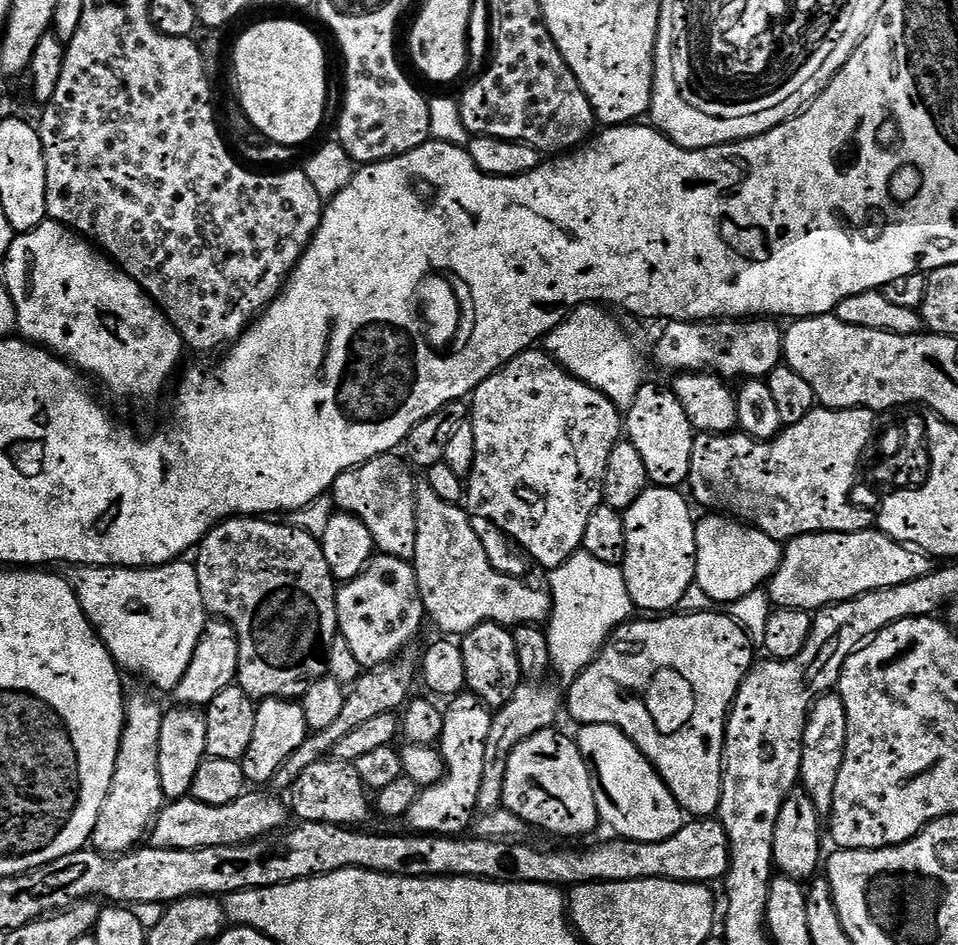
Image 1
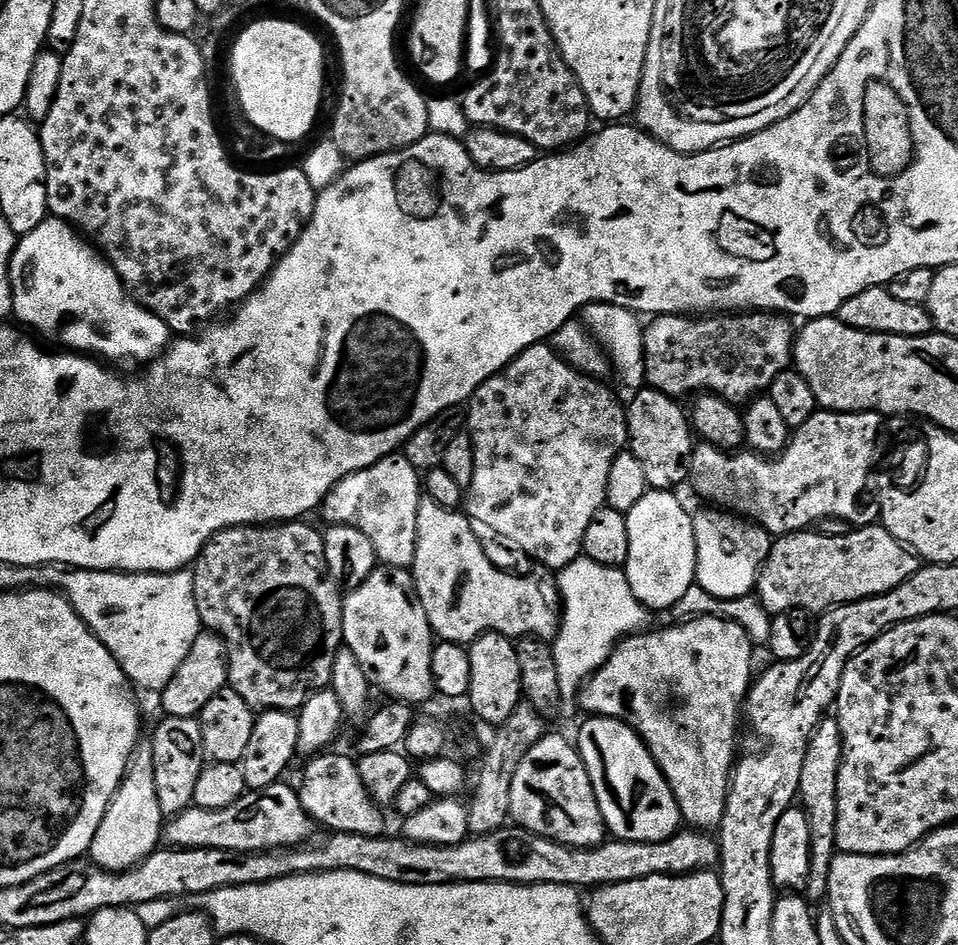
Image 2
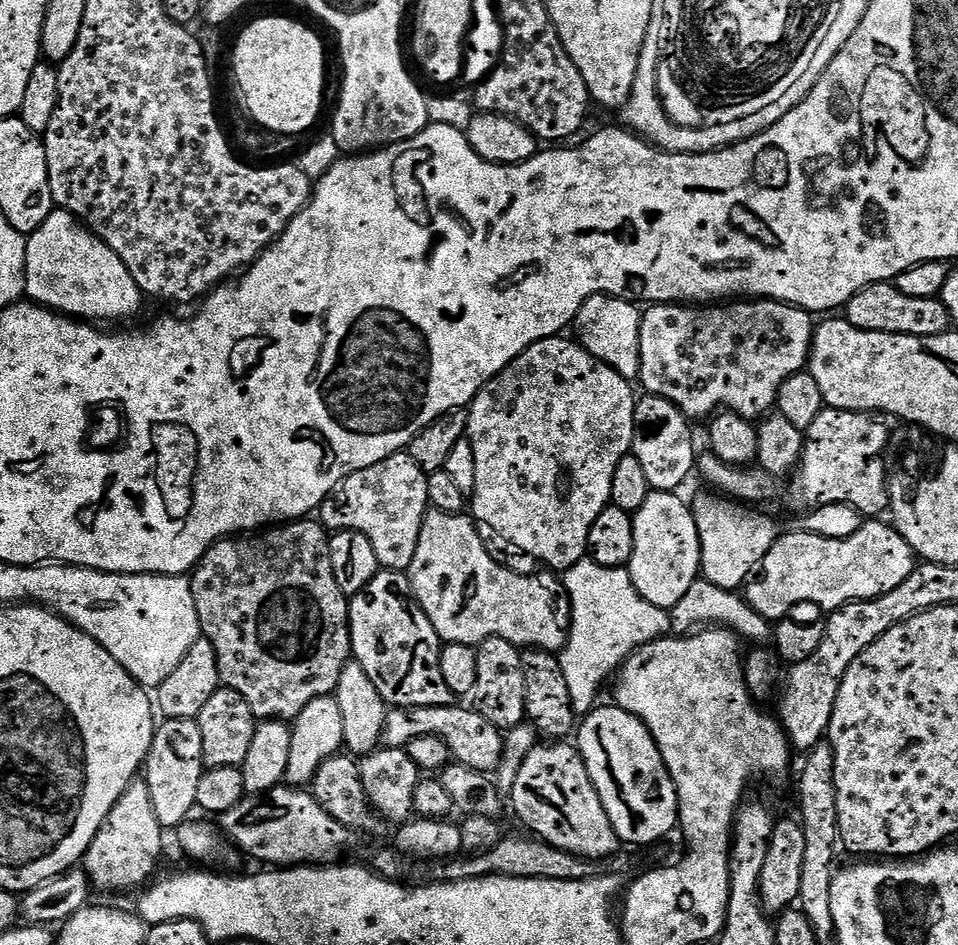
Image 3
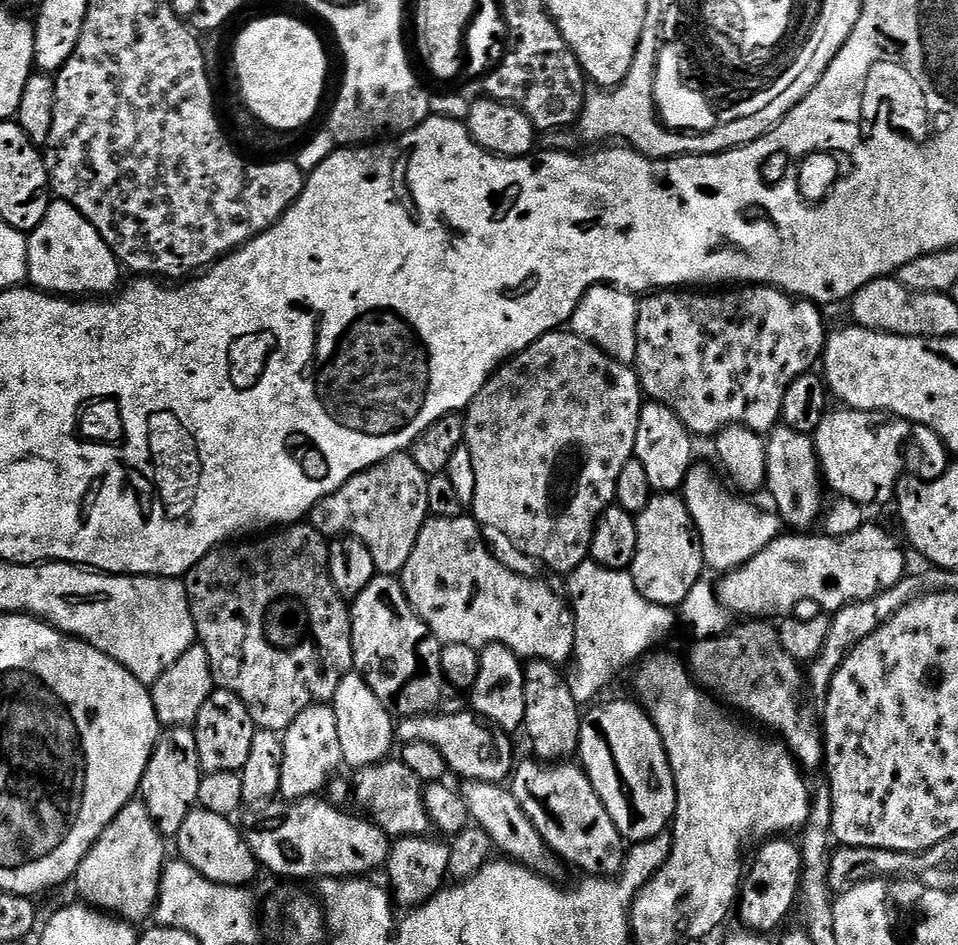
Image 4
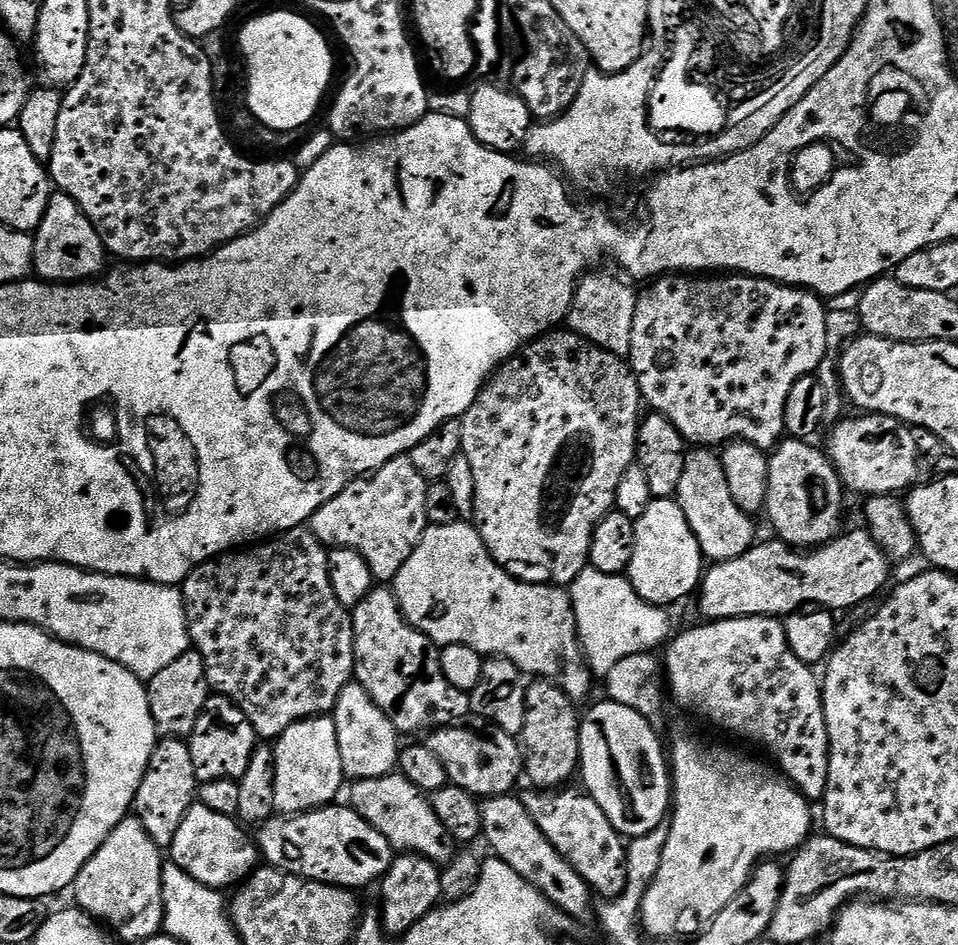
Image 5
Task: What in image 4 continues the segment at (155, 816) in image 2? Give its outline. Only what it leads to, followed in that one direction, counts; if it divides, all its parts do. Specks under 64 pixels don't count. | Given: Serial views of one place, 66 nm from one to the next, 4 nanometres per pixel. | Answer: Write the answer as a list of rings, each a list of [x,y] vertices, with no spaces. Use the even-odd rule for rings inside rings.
[[[134,798],[106,826],[103,836],[92,845],[91,850],[82,858],[74,877],[74,885],[80,891],[79,898],[85,905],[91,906],[104,914],[111,914],[121,921],[140,926],[144,919],[151,917],[156,910],[156,899],[160,897],[160,875],[164,872],[166,855],[164,856],[165,837],[154,826],[154,820],[146,810],[144,801]]]

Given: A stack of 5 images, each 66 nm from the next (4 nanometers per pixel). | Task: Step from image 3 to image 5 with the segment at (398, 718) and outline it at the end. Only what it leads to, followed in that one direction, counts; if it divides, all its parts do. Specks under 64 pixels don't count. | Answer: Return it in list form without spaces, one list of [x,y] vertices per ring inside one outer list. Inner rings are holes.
[[[464,726],[433,728],[426,736],[429,750],[442,761],[442,766],[446,766],[449,785],[466,790],[477,798],[509,795],[525,771],[526,753],[521,741],[497,727],[488,730],[492,732],[475,732],[472,728],[460,727]]]

